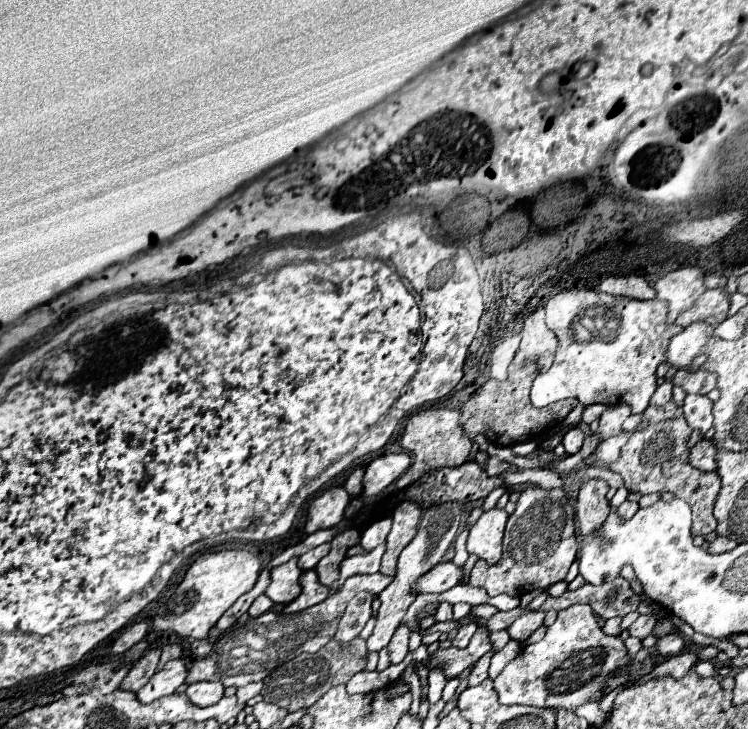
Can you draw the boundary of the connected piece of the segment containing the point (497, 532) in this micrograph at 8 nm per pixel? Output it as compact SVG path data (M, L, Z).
M490 509L480 515L476 525L470 529L466 549L468 553L478 555L488 563L496 563L502 555L502 533L508 521L508 513L504 509Z

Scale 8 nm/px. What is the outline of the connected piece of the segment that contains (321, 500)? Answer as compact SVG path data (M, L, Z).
M336 485L318 495L308 507L306 533L314 533L318 529L330 529L338 525L344 517L344 509L350 501L350 495L344 487Z

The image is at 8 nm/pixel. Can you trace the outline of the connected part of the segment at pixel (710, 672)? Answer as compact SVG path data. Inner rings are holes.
M698 661L698 663L694 665L694 671L696 671L696 675L700 675L700 677L716 677L716 667L714 667L712 661Z

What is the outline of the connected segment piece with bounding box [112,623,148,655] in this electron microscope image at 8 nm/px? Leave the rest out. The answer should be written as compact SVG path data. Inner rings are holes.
M134 623L134 625L126 627L126 629L120 633L120 637L114 641L112 651L118 653L118 655L126 653L134 643L142 641L142 639L146 637L146 633L148 633L148 623Z

